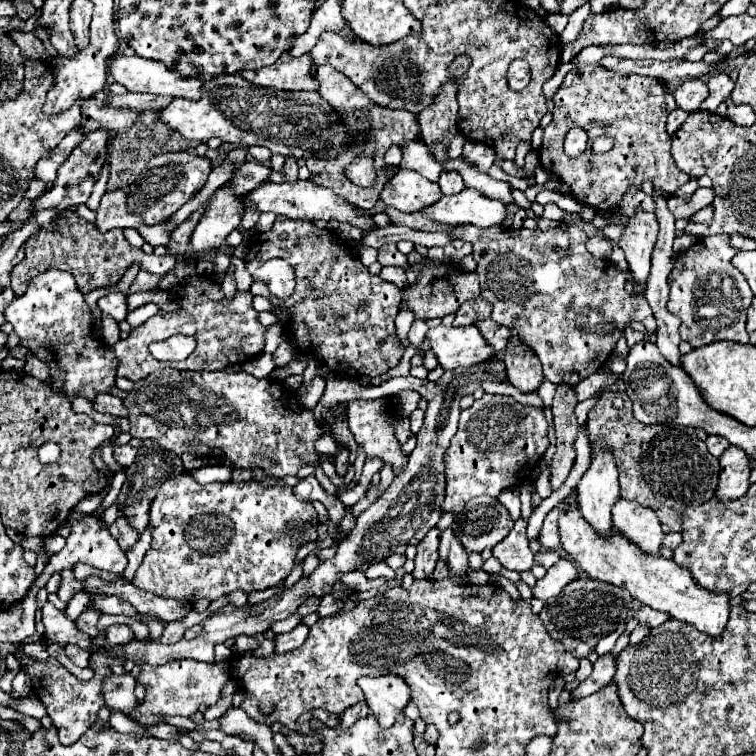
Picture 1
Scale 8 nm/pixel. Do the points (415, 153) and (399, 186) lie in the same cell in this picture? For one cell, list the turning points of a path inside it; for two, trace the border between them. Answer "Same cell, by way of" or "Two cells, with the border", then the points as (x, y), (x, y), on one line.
Two cells, with the border (400, 169), (414, 170), (415, 172), (421, 174), (421, 176), (427, 178), (427, 180), (438, 183)

